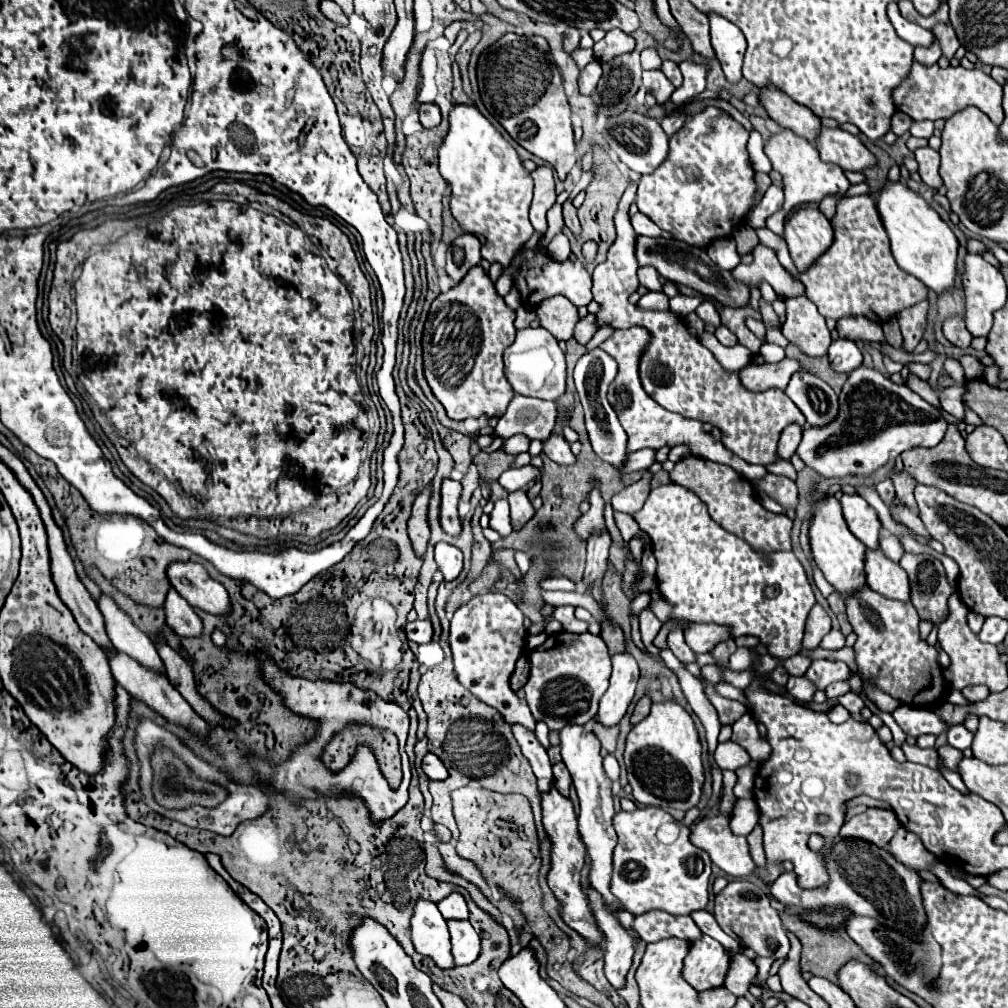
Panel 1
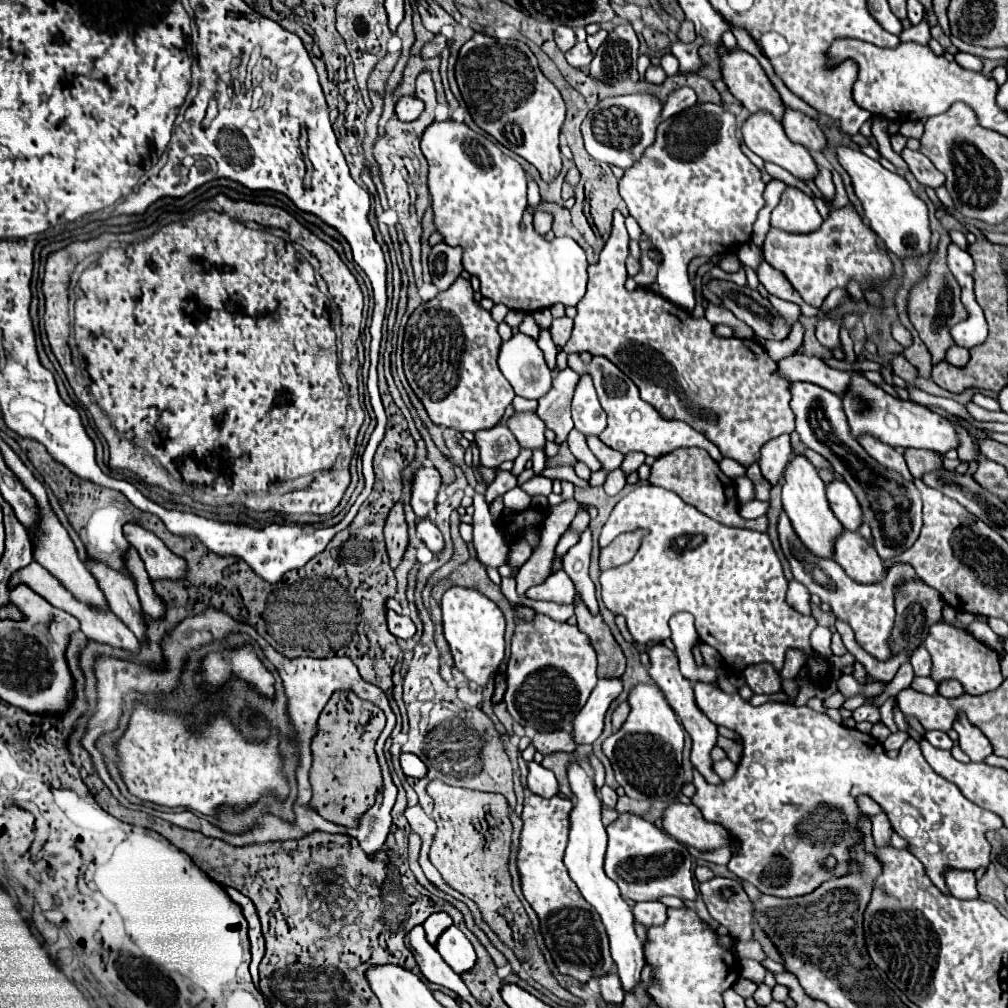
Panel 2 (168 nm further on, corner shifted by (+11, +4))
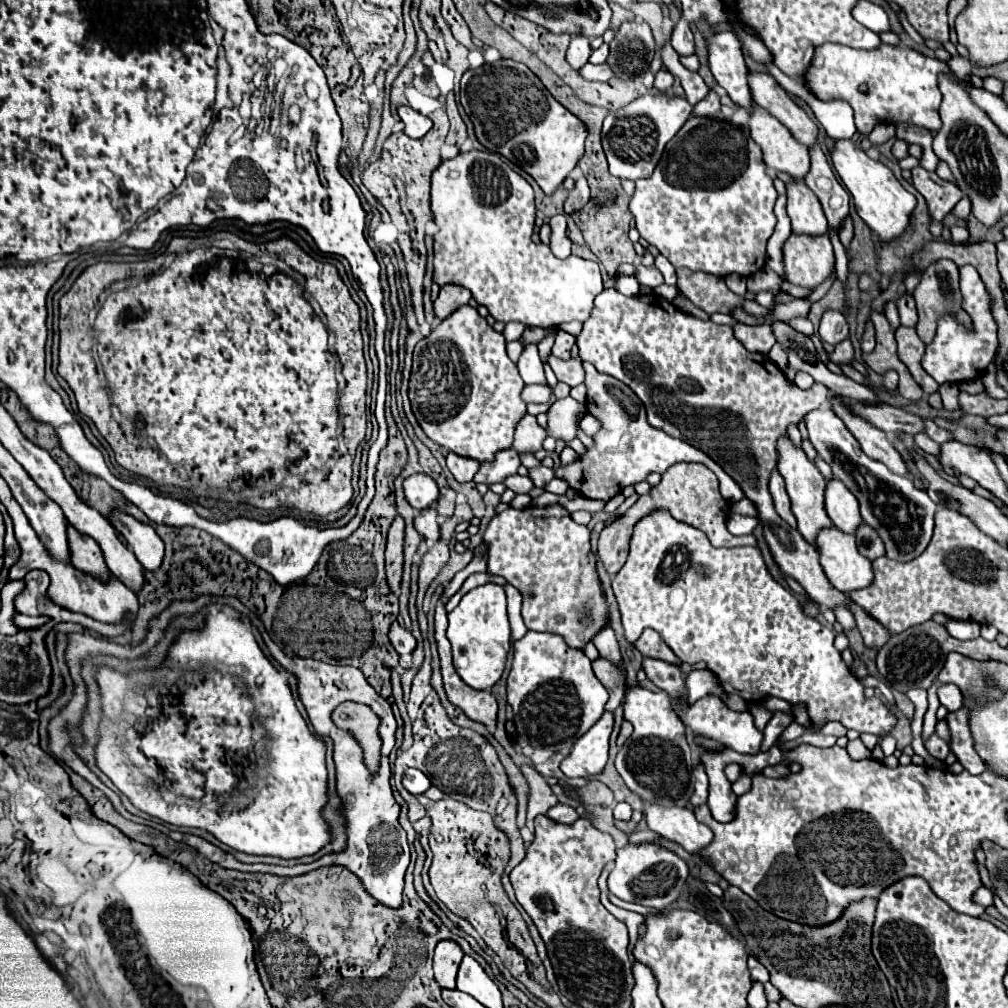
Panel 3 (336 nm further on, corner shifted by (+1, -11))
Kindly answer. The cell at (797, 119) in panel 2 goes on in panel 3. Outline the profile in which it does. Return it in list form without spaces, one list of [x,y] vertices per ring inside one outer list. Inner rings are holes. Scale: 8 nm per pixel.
[[[749,73],[749,87],[753,101],[777,117],[801,145],[811,147],[817,143],[817,125],[789,99],[769,73]]]

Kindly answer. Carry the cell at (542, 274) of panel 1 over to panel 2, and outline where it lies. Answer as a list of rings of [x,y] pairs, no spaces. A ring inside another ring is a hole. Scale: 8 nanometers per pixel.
[[[453,120],[433,122],[421,138],[421,150],[429,162],[427,180],[435,228],[443,236],[445,244],[463,248],[463,268],[471,276],[479,278],[481,294],[495,304],[505,304],[507,308],[521,312],[551,308],[557,302],[577,306],[577,302],[585,296],[585,286],[589,280],[585,250],[573,238],[547,240],[547,248],[543,236],[539,236],[539,248],[527,248],[527,242],[521,242],[521,216],[527,208],[527,178],[521,164],[505,156],[493,142],[473,132],[467,124]]]

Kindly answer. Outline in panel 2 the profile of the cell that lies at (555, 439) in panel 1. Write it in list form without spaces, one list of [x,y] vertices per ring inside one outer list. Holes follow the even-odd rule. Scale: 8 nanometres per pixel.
[[[519,412],[507,418],[507,428],[523,448],[535,450],[545,446],[545,424],[535,412]]]

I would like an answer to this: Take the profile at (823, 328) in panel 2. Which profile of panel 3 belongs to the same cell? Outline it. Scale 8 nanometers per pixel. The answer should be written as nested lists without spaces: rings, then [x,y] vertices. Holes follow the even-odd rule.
[[[827,311],[821,319],[821,325],[819,325],[819,335],[821,339],[835,347],[839,345],[843,339],[847,339],[849,335],[849,325],[845,321],[845,315],[839,313],[839,311]]]

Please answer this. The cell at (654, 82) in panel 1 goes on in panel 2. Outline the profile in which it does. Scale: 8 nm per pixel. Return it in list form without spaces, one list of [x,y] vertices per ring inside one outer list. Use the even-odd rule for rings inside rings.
[[[649,66],[645,72],[645,80],[653,82],[653,84],[661,84],[665,78],[667,78],[667,74],[663,72],[661,66]]]

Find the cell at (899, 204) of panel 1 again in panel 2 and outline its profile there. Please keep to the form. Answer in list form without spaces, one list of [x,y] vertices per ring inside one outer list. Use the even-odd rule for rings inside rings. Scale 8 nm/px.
[[[837,146],[835,156],[851,178],[853,190],[863,204],[863,214],[869,220],[871,230],[885,242],[885,246],[899,258],[927,254],[931,240],[927,206],[911,192],[907,180],[897,176],[895,172],[889,172],[877,160],[871,160],[863,152],[853,150],[849,146]]]

